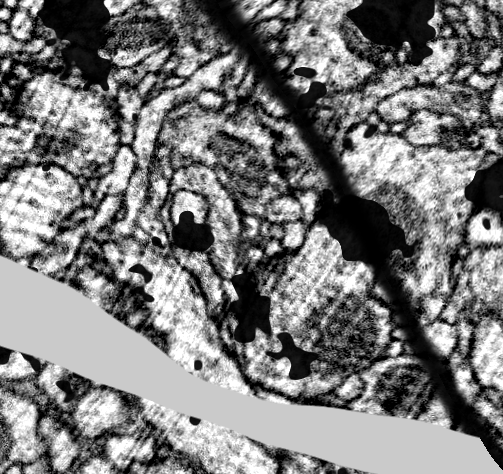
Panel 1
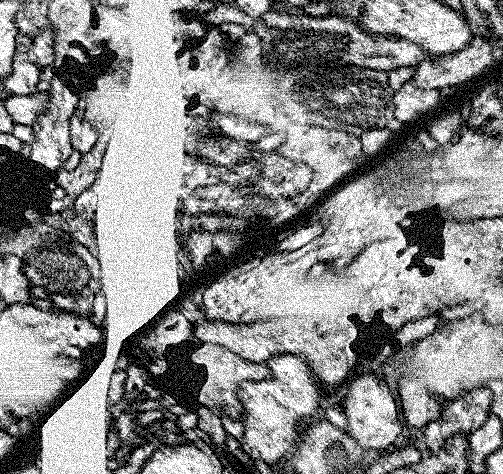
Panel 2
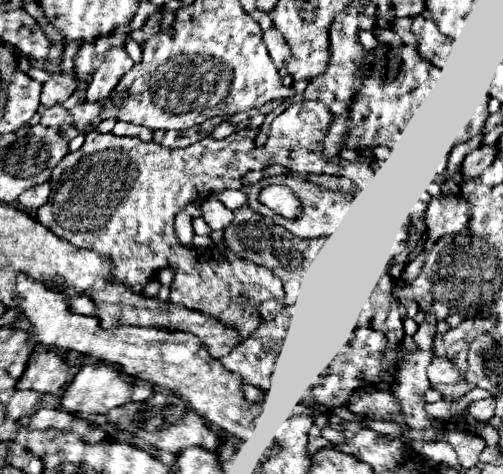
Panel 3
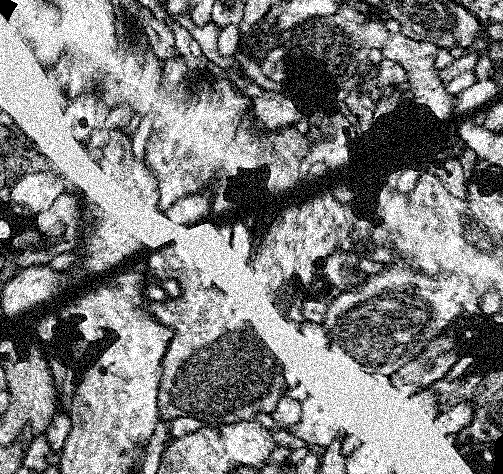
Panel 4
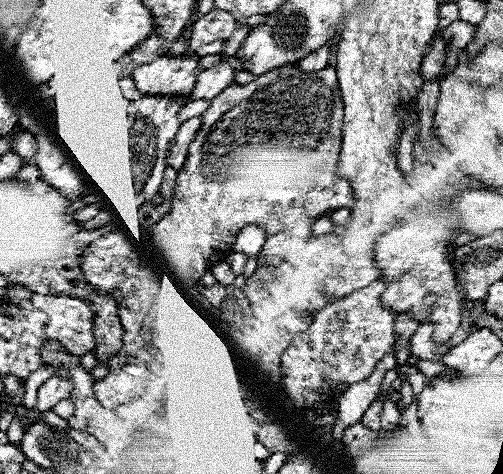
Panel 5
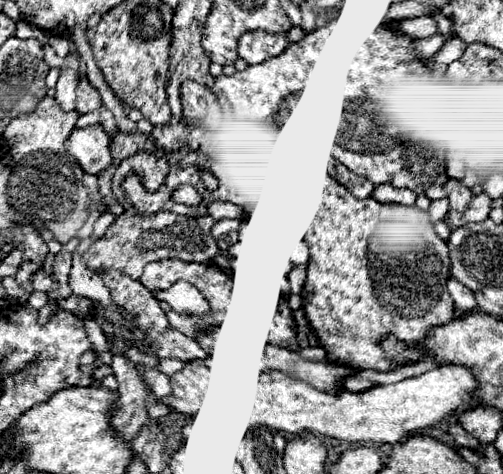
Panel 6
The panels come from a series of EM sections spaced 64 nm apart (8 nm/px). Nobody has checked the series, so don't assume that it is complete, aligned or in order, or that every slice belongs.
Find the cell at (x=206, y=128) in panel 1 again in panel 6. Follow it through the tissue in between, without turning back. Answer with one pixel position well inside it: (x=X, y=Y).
(x=132, y=241)

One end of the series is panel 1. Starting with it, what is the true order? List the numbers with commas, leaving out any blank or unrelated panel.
1, 6, 3, 5, 4, 2

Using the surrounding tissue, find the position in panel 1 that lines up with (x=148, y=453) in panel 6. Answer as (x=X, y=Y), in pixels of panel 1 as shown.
(x=47, y=255)

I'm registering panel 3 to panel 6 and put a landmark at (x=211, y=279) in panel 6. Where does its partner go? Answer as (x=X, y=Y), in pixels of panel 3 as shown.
(x=219, y=272)

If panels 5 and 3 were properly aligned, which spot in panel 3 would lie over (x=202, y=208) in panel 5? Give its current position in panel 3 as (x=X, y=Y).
(x=166, y=172)

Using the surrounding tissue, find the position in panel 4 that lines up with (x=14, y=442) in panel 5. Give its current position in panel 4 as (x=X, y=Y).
(x=493, y=26)

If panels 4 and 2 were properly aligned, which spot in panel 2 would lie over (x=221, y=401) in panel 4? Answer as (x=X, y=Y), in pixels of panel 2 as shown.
(x=410, y=154)

